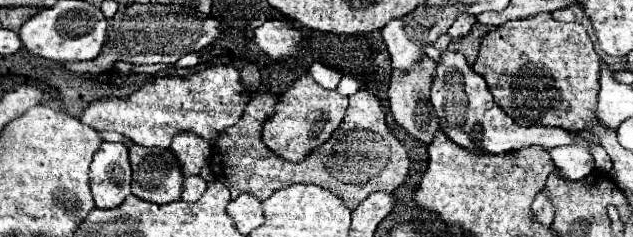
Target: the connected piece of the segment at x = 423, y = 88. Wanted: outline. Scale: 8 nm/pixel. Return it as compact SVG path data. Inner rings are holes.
M425 57L417 67L413 67L409 73L399 73L395 75L395 83L391 79L389 83L389 103L391 103L391 115L393 119L417 141L429 145L435 139L435 133L441 129L439 127L439 119L435 115L435 109L431 107L431 83L433 83L433 75L435 75L435 67L437 63L429 57Z

